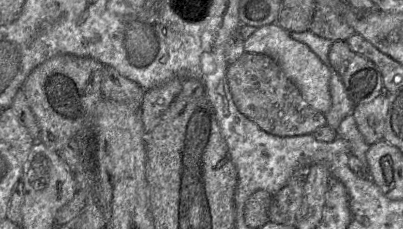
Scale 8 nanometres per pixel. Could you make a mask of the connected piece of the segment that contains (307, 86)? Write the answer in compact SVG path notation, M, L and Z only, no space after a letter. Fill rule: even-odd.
M277 23L261 26L244 41L245 52L266 54L272 57L285 75L298 87L303 98L315 110L326 114L332 104L329 88L331 72L322 60L304 43L293 39Z

